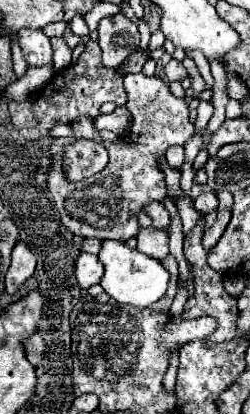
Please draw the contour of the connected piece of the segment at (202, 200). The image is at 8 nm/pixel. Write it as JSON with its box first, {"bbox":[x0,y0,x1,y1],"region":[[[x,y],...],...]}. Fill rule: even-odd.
{"bbox":[193,193,217,213],"region":[[[201,193],[195,201],[193,201],[193,205],[197,207],[197,211],[201,211],[201,213],[211,213],[211,211],[215,211],[217,209],[217,197],[215,197],[215,193]]]}

